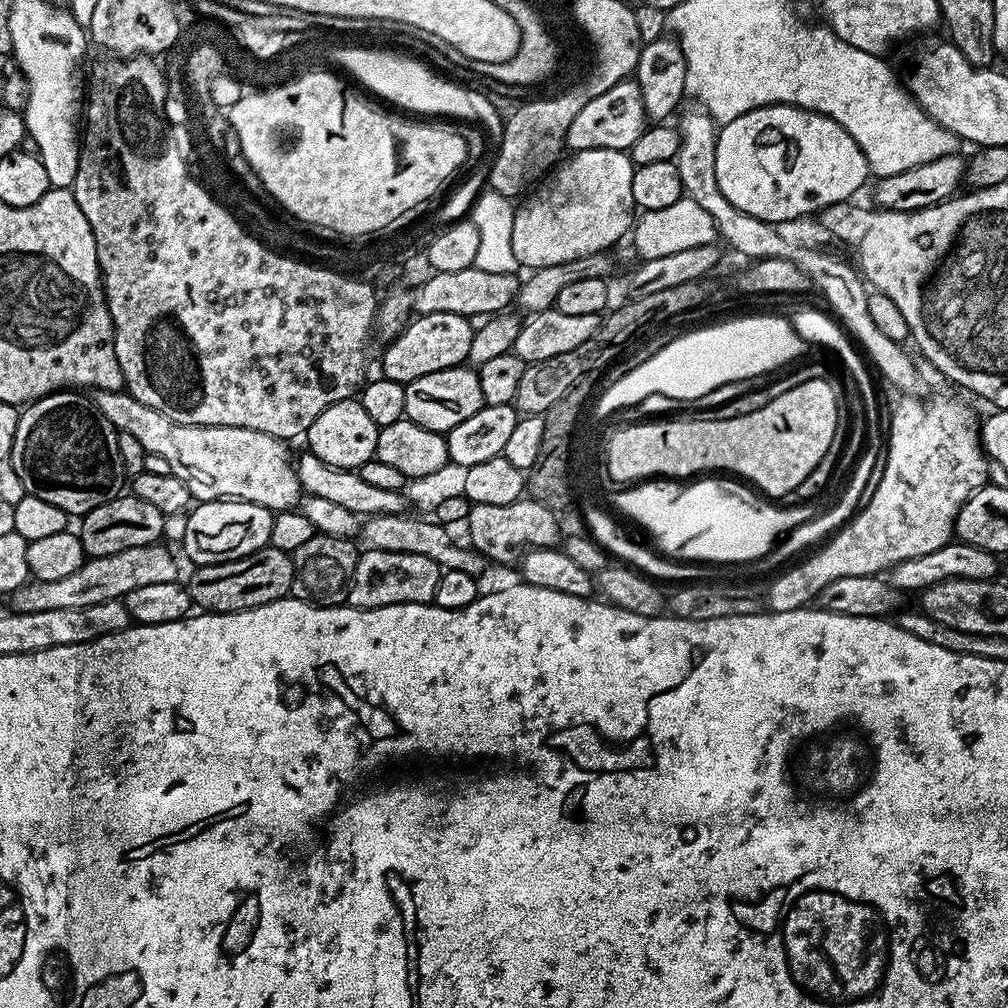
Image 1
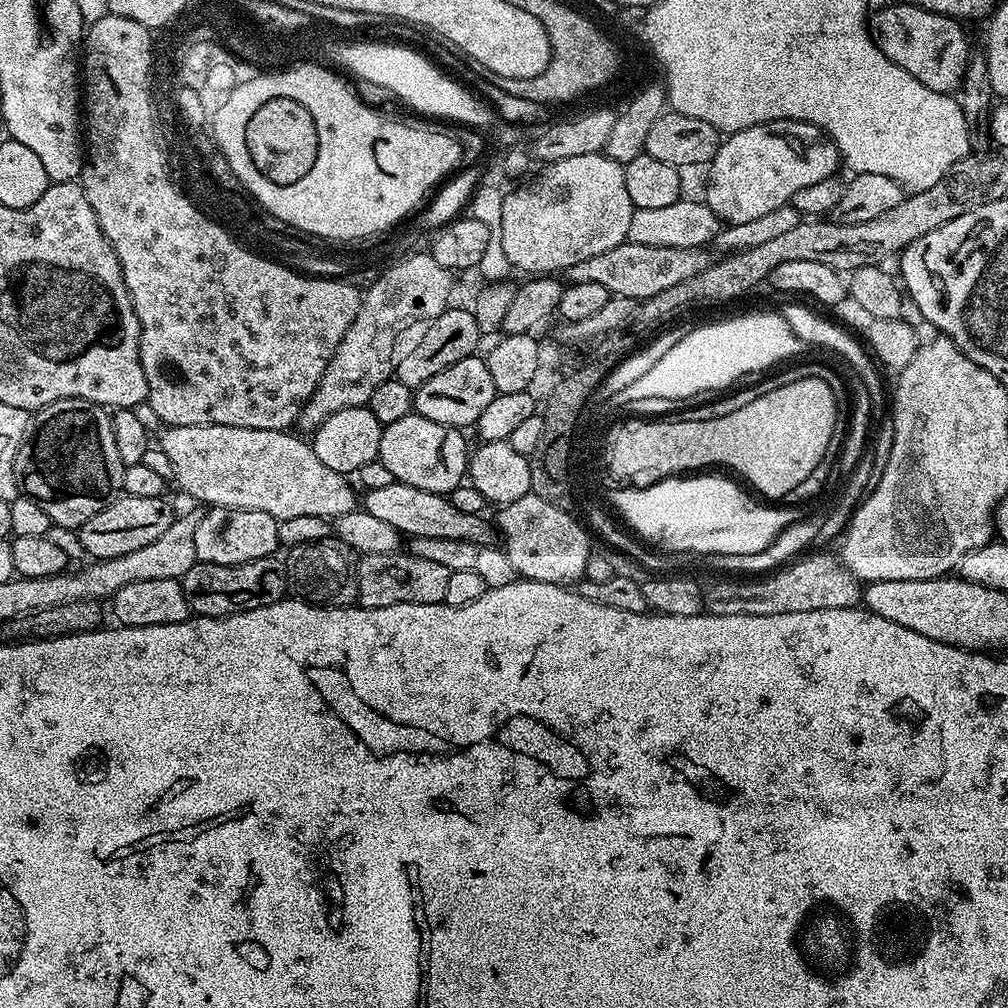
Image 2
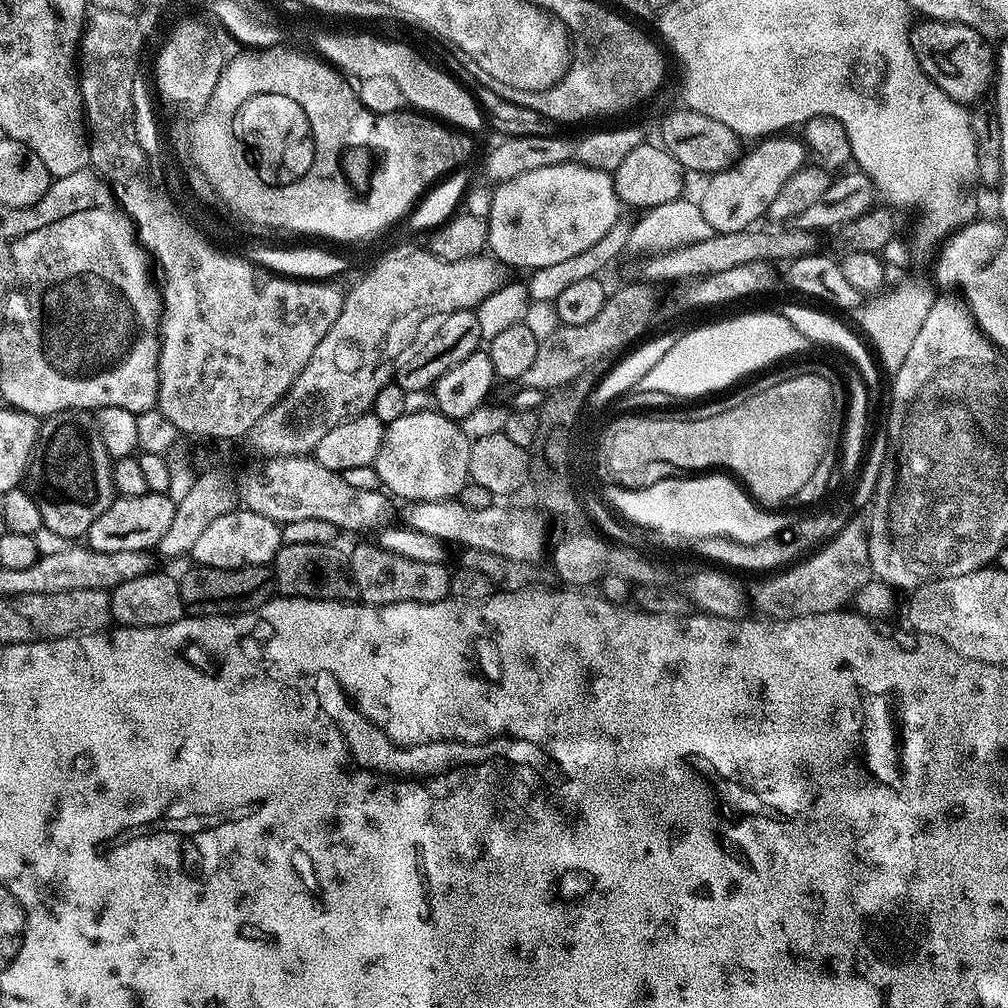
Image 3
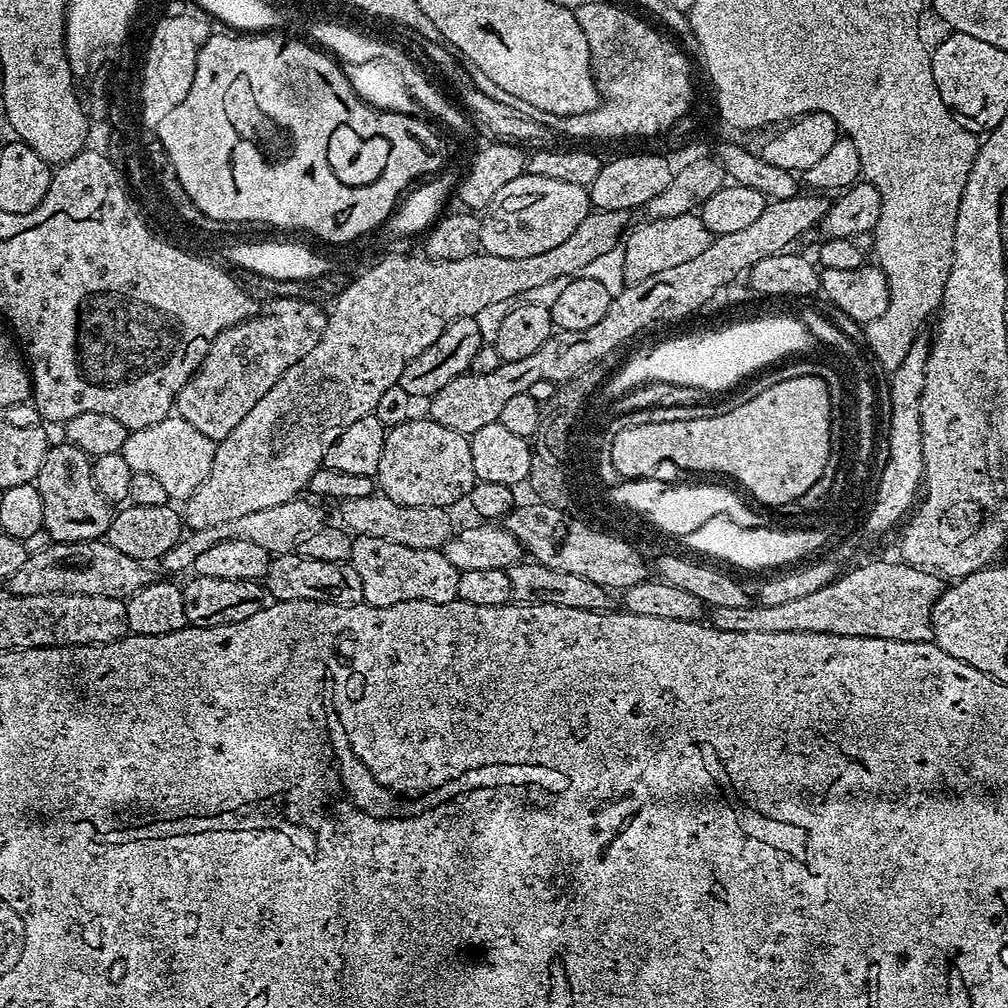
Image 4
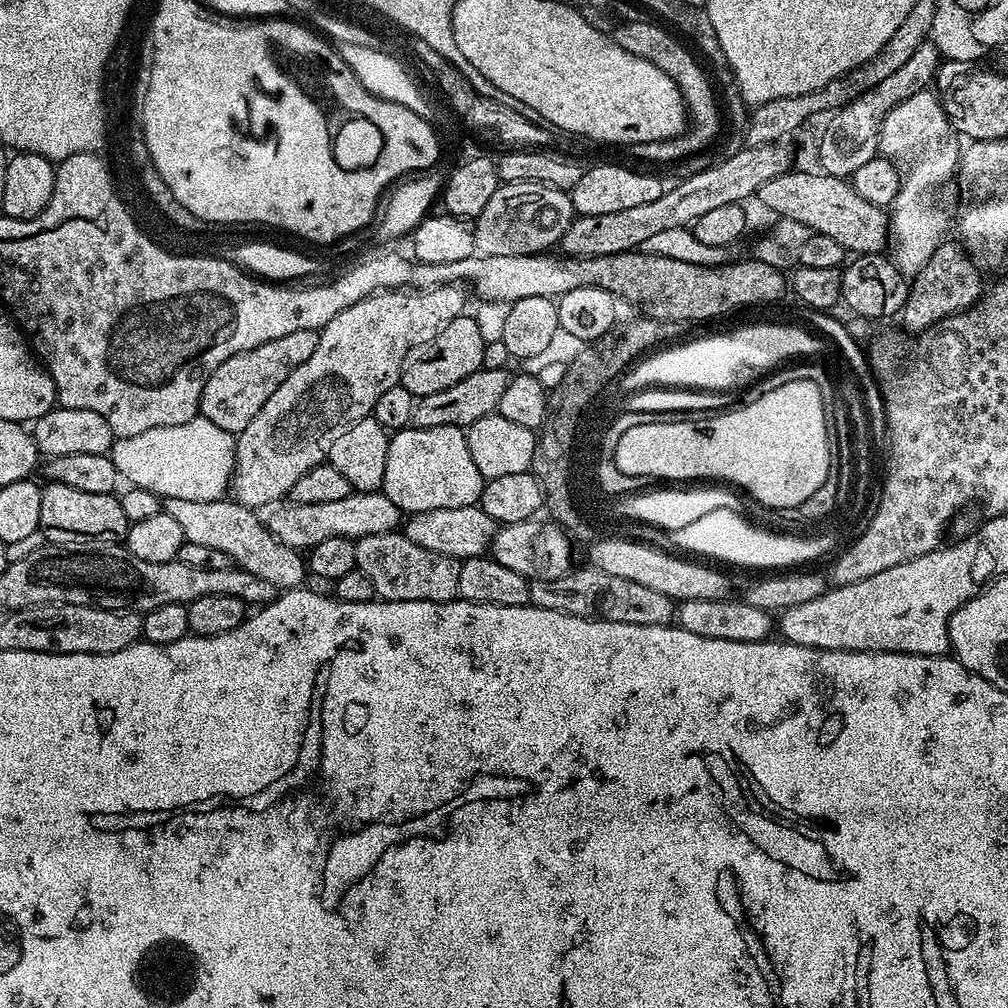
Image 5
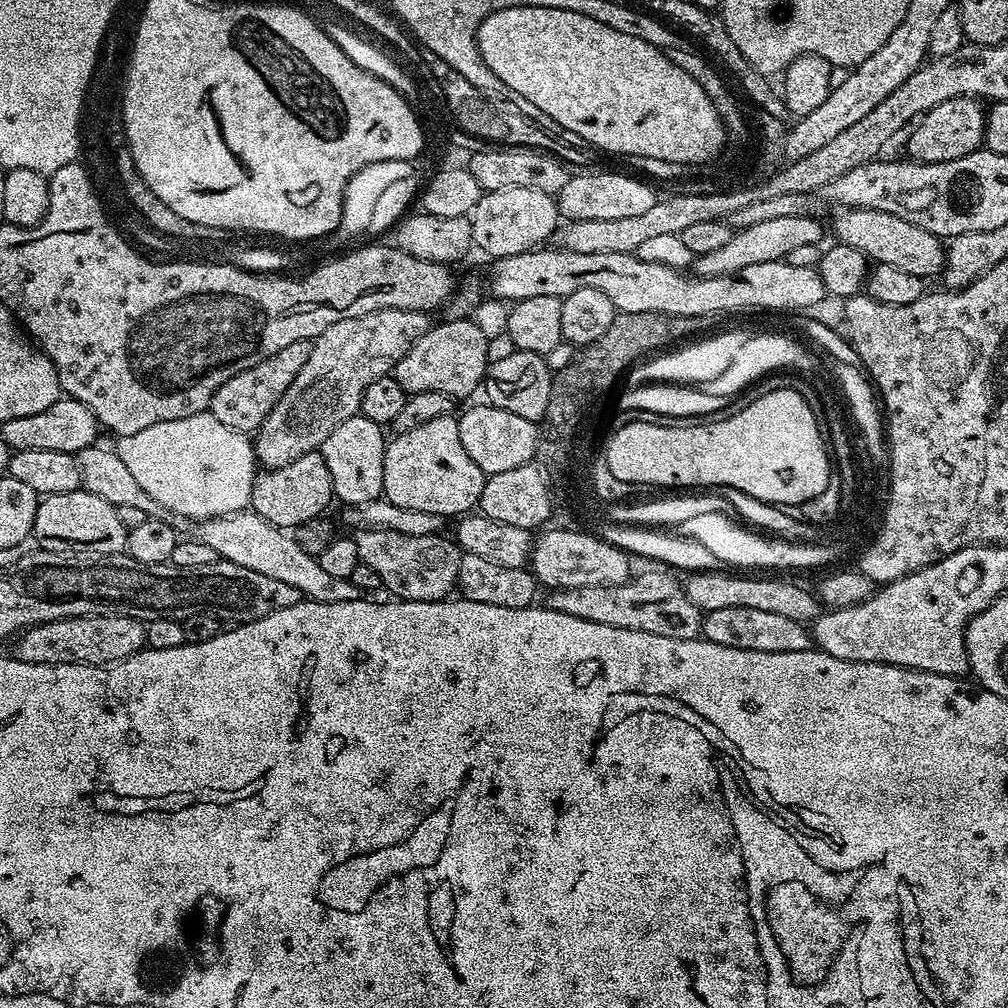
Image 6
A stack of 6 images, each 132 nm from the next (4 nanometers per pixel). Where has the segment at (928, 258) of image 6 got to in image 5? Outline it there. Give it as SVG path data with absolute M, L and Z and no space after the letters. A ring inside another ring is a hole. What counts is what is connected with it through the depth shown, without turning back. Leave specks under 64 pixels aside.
M793 170L778 174L778 178L770 178L766 186L754 193L755 199L760 199L761 206L769 208L773 217L802 222L802 226L811 229L814 234L834 238L834 242L838 242L845 253L865 256L883 253L884 247L890 244L889 213L874 206L874 202L866 202L866 198L855 192L845 177L825 176L816 172Z

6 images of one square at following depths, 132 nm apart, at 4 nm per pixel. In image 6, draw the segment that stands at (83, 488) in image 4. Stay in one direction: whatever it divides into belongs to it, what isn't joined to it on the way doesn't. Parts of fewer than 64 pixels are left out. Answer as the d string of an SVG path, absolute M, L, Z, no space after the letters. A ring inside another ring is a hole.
M83 490L45 496L36 505L32 536L46 552L77 552L78 554L123 553L128 546L128 528L118 519L118 510L106 498Z

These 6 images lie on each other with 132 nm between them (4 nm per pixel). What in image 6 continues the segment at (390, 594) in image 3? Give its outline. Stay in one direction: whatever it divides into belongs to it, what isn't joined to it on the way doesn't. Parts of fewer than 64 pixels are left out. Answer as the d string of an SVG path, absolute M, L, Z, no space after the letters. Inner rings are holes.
M361 527L354 539L358 546L361 564L370 566L370 570L378 573L383 591L393 592L397 601L401 600L442 600L453 595L457 587L458 566L462 555L455 539L448 540L444 534L410 537L409 534L396 533L392 529Z

